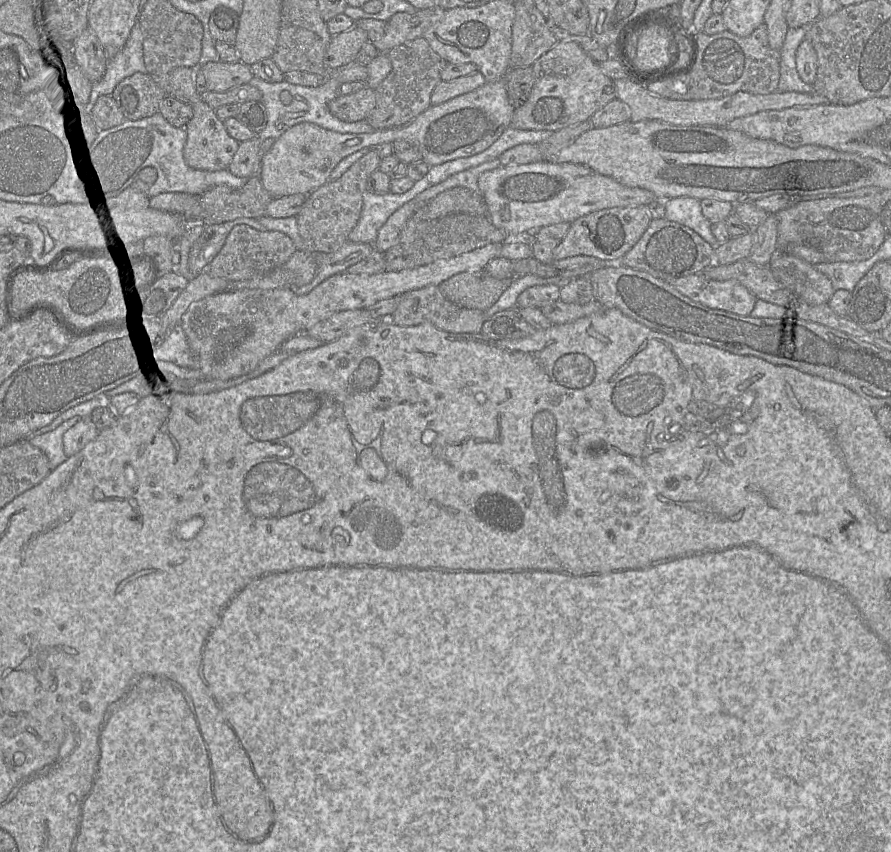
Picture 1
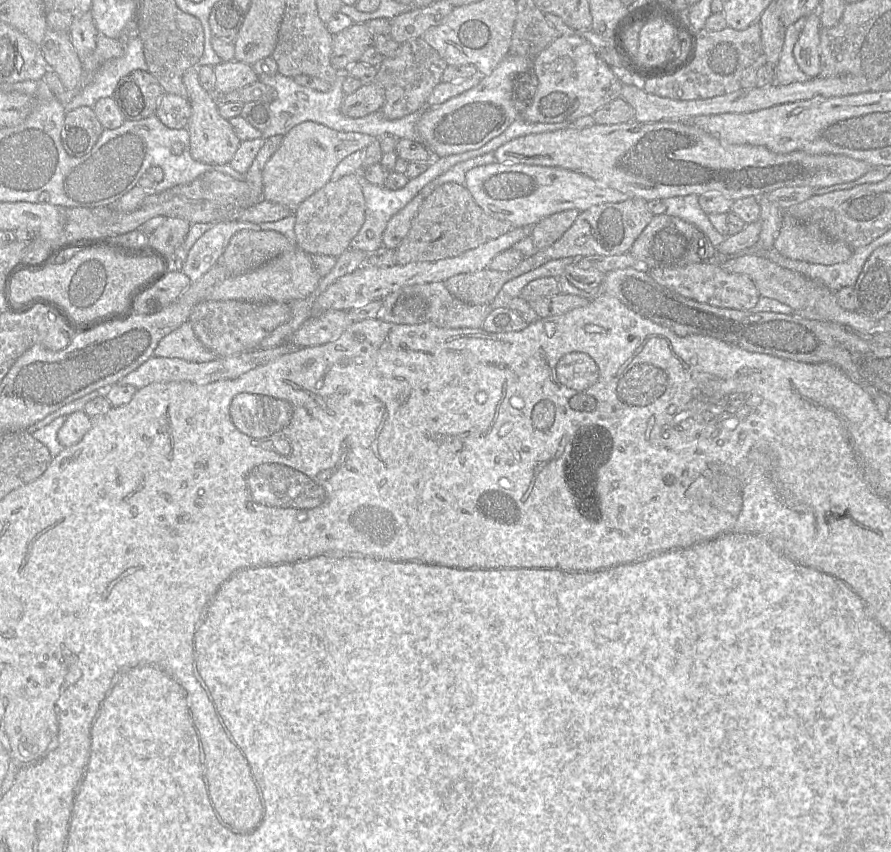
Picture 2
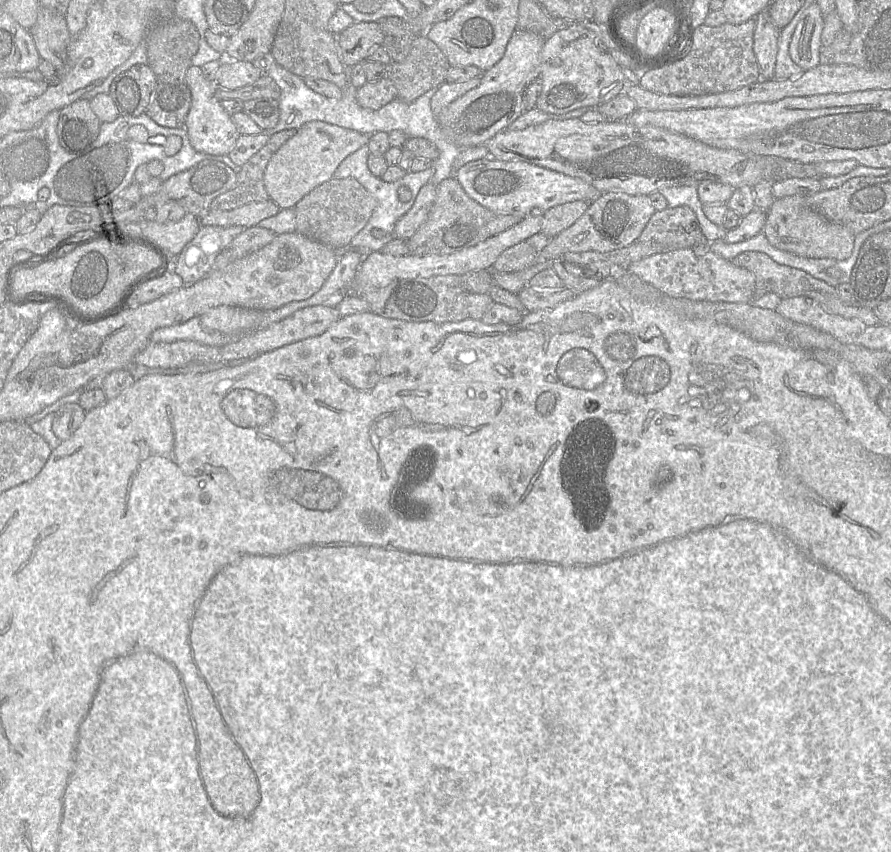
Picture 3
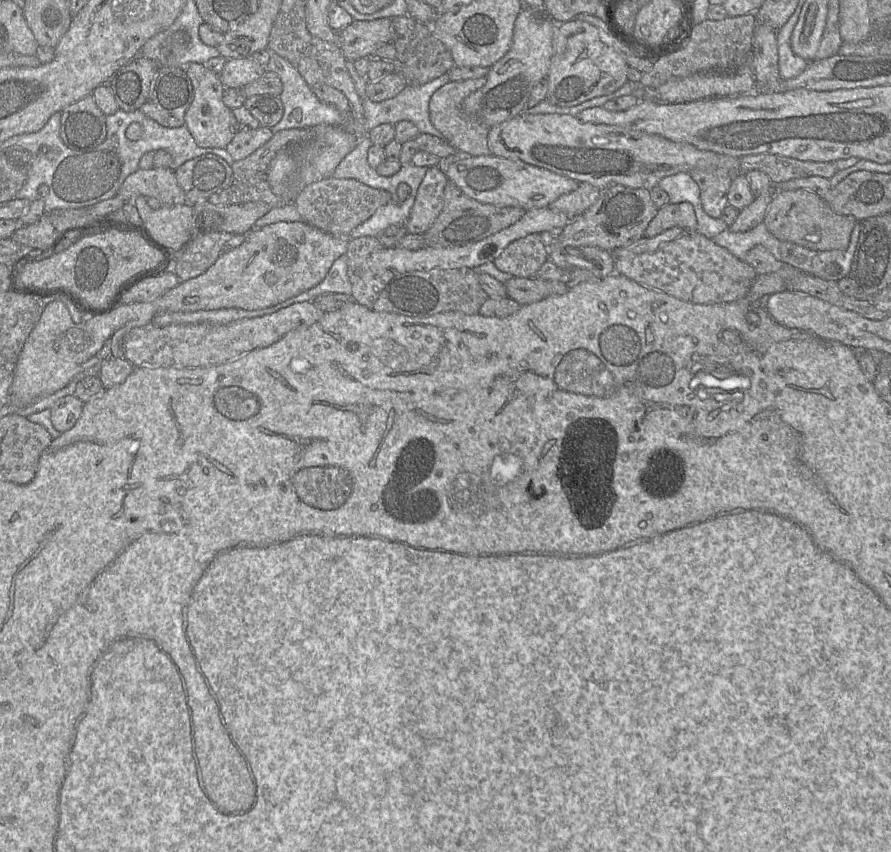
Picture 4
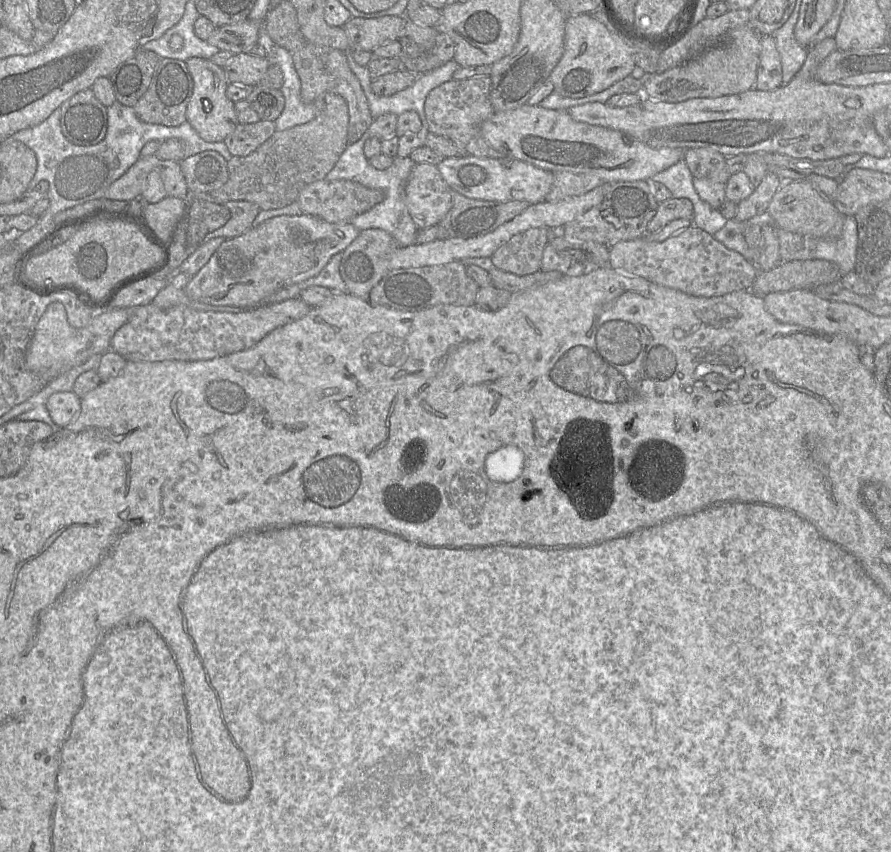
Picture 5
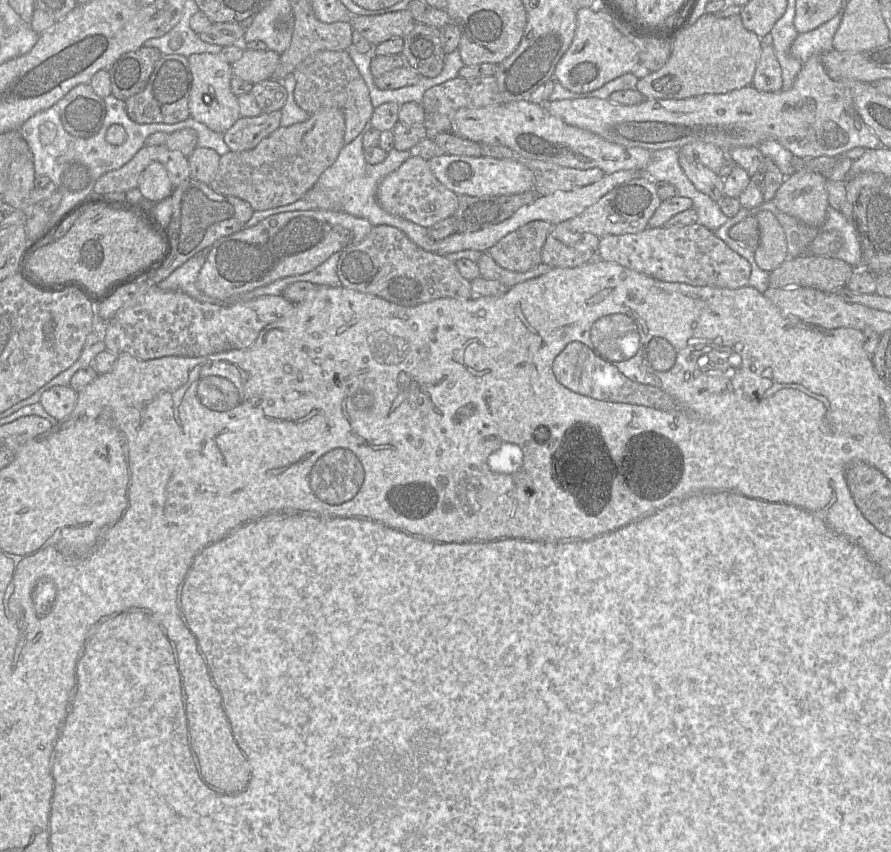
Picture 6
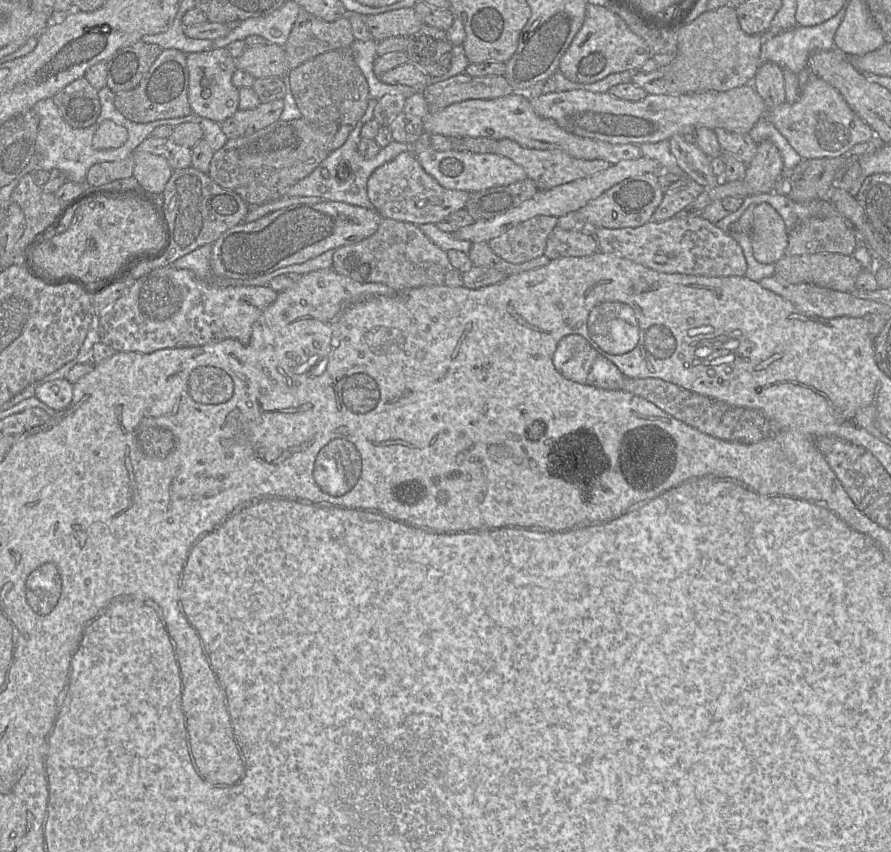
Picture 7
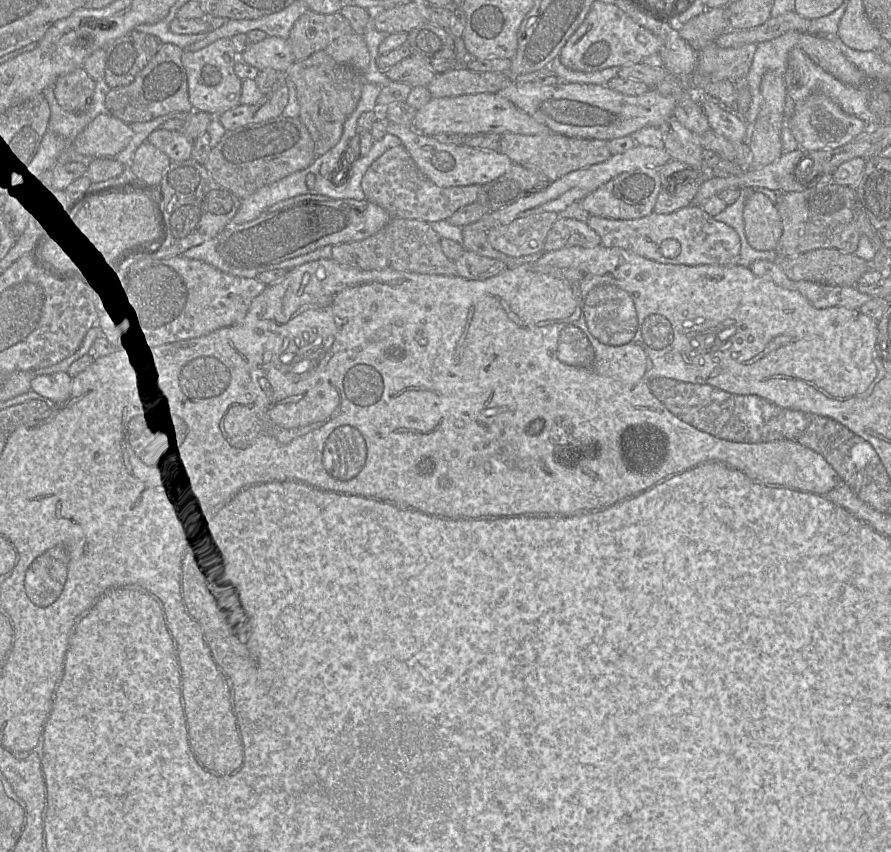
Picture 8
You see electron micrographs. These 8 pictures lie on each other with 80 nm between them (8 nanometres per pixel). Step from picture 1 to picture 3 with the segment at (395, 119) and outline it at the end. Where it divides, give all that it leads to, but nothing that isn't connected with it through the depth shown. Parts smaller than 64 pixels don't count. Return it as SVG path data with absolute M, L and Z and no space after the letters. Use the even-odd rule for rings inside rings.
M425 34L417 36L402 62L386 65L386 77L397 89L397 98L410 103L446 80L451 65L440 48Z

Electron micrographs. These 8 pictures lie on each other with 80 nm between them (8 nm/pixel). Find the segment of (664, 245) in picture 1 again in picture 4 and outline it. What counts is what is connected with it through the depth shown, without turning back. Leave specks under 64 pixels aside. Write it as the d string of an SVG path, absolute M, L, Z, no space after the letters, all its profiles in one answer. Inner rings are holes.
M667 203L659 208L645 229L644 237L652 238L672 227L680 227L684 233L697 232L697 219L691 203Z

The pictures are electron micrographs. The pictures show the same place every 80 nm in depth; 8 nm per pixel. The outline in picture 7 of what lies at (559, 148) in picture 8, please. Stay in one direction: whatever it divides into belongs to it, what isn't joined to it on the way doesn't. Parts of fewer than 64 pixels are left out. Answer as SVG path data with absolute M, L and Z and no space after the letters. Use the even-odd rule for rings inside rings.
M508 138L497 140L493 153L505 156L520 165L527 176L537 184L540 191L592 176L611 165L609 162L601 159L577 159L558 149L538 150L525 148Z

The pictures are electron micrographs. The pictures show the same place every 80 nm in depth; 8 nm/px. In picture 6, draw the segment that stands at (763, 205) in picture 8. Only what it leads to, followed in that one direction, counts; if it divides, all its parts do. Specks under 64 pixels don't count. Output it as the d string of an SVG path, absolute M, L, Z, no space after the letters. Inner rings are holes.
M768 210L759 211L756 219L759 244L754 257L762 270L771 272L788 258L785 233L776 216Z

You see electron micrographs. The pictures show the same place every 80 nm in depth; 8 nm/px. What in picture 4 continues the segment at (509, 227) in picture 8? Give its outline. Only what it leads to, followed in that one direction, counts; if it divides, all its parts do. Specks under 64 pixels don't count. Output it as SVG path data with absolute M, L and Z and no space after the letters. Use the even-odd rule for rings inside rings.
M532 233L510 243L494 260L497 269L513 277L535 277L548 259L548 248L539 233Z

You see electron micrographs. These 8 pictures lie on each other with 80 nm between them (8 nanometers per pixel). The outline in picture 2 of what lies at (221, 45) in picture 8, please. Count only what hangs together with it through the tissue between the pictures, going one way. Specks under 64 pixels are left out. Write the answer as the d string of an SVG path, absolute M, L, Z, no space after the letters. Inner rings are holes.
M197 67L188 68L182 77L192 108L187 129L190 140L190 155L201 163L208 165L229 164L240 146L240 139L236 136L229 120L219 114L218 105L199 82Z

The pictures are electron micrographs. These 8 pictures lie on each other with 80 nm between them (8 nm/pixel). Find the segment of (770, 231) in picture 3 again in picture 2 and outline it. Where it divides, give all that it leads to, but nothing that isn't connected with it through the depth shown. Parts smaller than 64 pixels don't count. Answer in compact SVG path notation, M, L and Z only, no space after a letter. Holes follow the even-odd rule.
M787 214L783 216L774 250L791 259L824 265L844 262L853 254L848 245L829 238L819 226L800 223Z

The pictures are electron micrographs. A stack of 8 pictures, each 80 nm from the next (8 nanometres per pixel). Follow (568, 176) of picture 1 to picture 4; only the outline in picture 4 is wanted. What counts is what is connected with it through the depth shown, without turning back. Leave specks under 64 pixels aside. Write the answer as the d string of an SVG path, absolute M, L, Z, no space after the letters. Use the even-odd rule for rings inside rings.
M461 156L445 172L453 182L470 198L481 203L499 207L519 207L528 211L548 207L562 195L576 190L579 182L550 170L537 167L520 159L507 159L498 156Z

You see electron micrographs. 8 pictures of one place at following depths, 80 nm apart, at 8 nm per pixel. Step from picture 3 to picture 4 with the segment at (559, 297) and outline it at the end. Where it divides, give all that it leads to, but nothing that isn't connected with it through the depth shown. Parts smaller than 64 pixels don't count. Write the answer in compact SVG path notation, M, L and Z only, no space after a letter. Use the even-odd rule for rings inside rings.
M512 277L504 284L508 297L520 306L529 305L551 296L567 293L569 284L559 281L548 281L538 277Z

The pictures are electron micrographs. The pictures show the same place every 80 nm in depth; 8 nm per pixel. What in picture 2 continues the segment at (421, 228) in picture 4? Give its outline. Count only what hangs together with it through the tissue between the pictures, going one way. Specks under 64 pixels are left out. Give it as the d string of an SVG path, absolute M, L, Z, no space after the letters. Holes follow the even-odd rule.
M418 193L403 209L396 213L388 222L383 233L383 245L396 249L408 234L413 219L424 202L424 197Z

